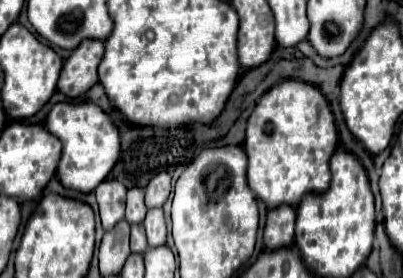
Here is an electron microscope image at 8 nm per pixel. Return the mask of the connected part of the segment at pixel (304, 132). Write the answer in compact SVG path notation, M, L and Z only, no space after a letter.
M284 80L268 90L256 104L252 116L248 118L244 150L248 159L247 180L250 190L262 200L270 210L282 204L296 208L304 194L320 194L330 186L330 156L336 152L339 136L330 112L330 106L322 92L302 80Z

